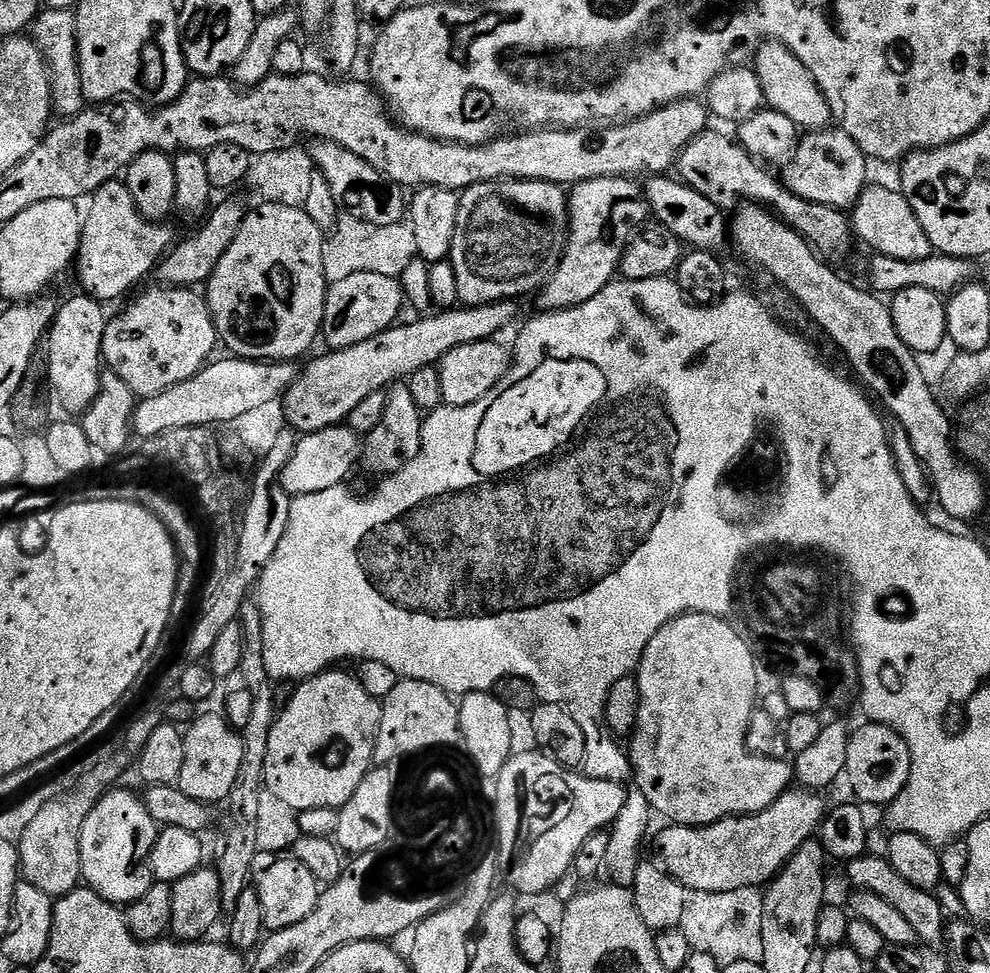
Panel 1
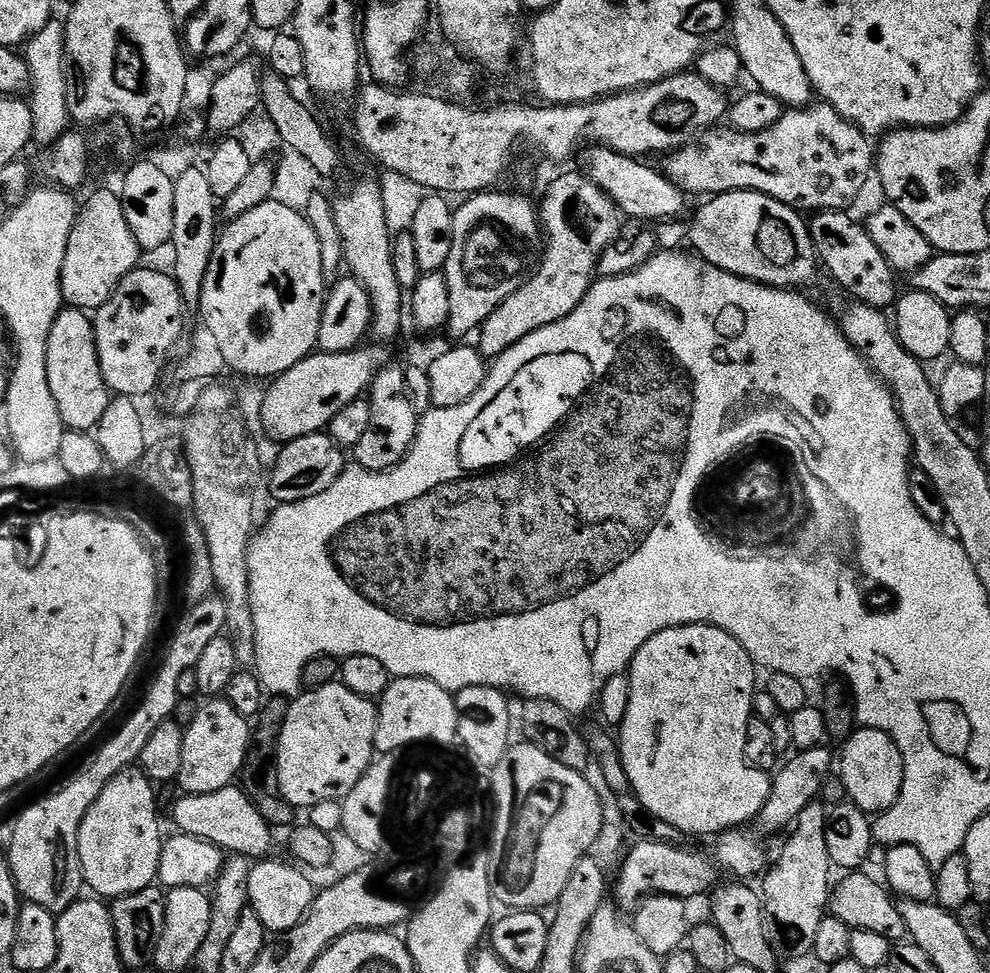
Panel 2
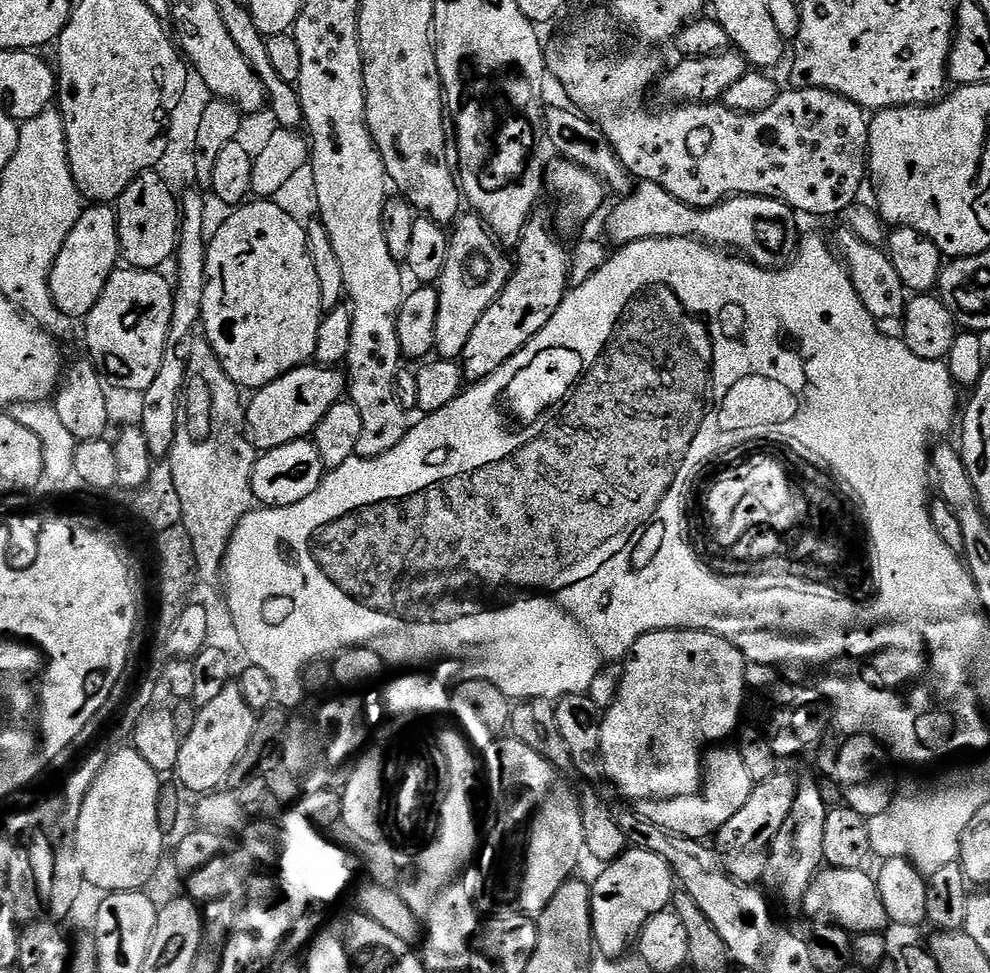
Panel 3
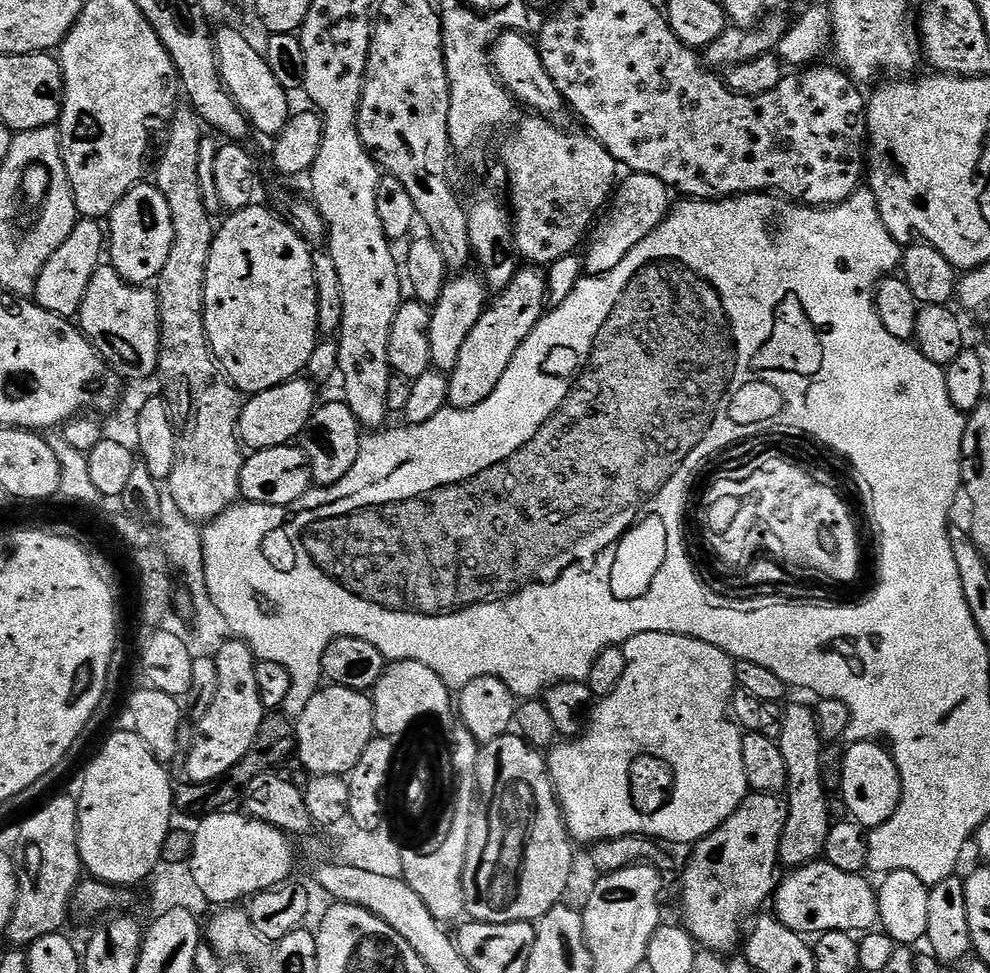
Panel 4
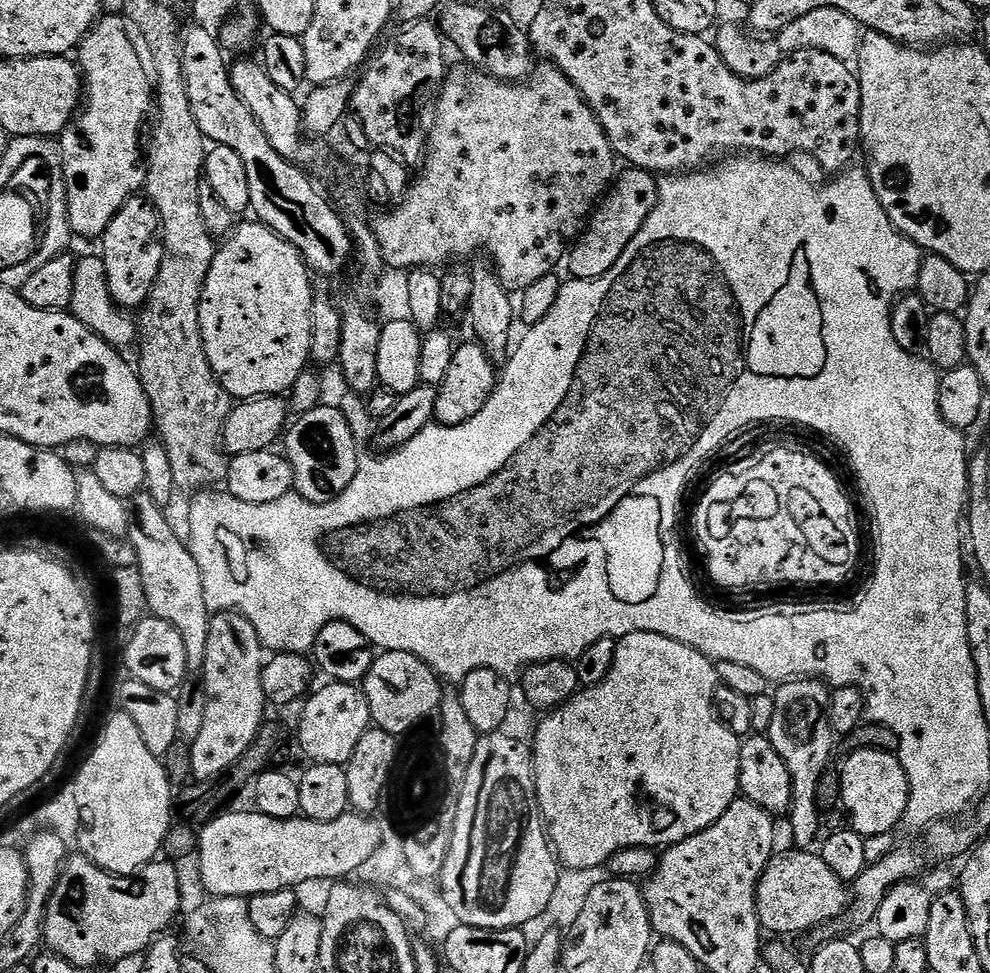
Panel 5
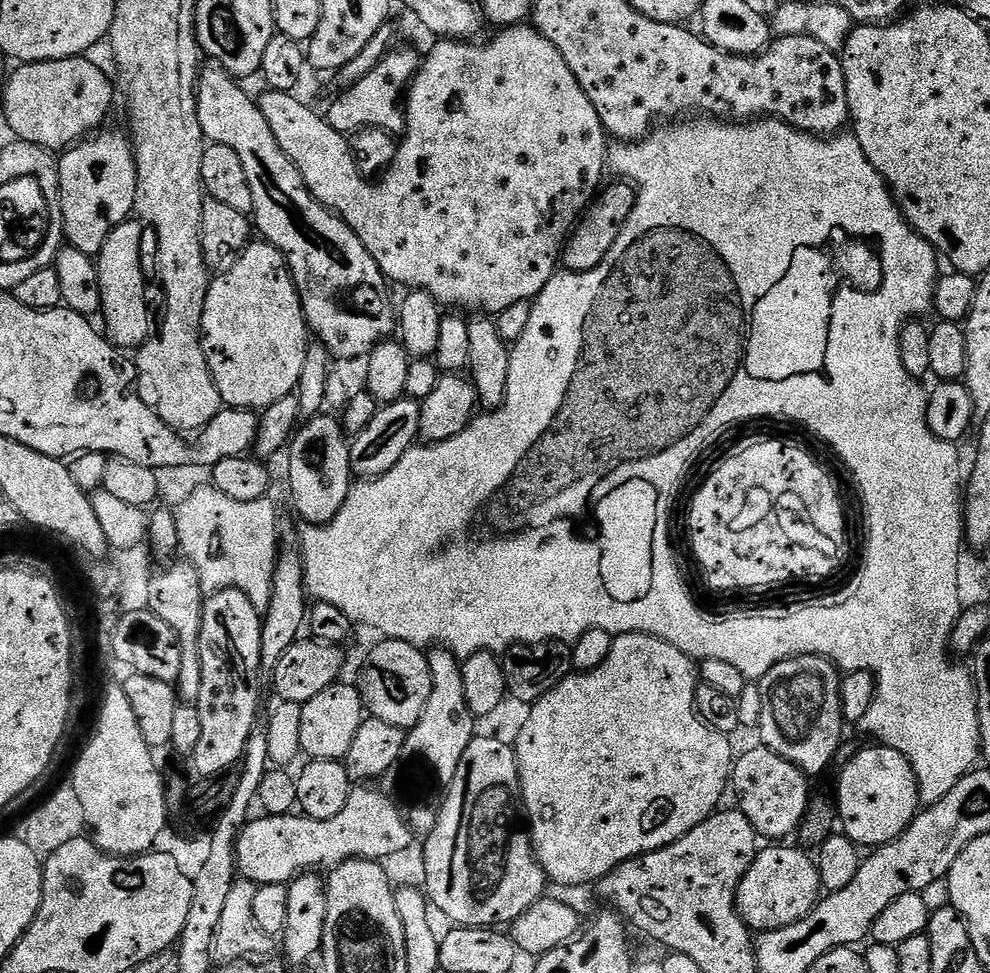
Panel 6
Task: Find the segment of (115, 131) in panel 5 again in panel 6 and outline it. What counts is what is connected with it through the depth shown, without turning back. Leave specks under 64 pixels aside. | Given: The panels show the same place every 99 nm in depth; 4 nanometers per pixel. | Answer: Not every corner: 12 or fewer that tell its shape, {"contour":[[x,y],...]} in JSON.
{"contour":[[129,133],[58,160],[64,239],[93,258],[136,211]]}

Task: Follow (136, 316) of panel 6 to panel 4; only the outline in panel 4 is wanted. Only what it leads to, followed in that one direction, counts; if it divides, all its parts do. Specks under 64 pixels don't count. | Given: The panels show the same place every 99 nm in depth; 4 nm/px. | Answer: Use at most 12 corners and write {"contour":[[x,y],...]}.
{"contour":[[155,183],[135,184],[106,220],[127,284],[159,277],[174,218]]}

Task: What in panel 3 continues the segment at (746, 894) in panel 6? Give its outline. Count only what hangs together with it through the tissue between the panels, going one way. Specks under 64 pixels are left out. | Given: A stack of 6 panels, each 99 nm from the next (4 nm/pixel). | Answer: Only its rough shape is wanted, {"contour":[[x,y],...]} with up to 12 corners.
{"contour":[[825,867],[802,912],[849,934],[884,932],[882,894],[864,868]]}

